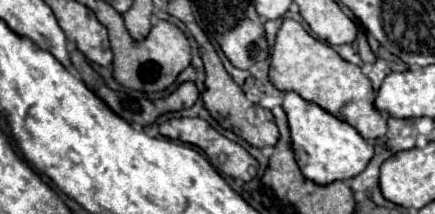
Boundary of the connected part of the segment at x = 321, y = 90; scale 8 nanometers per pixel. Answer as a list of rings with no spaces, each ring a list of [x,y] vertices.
[[[285,19],[281,29],[277,31],[277,41],[273,47],[273,55],[271,55],[271,69],[269,69],[269,77],[271,83],[279,89],[279,91],[295,91],[299,93],[305,101],[313,101],[319,107],[323,107],[325,111],[333,113],[339,119],[345,119],[347,123],[355,125],[355,129],[365,137],[365,139],[375,139],[375,137],[383,137],[387,133],[387,121],[383,117],[383,113],[377,113],[377,107],[373,105],[375,101],[375,91],[373,85],[369,81],[369,77],[361,71],[359,65],[353,65],[345,59],[339,57],[339,53],[335,49],[331,49],[331,45],[311,37],[297,21],[293,19]]]

